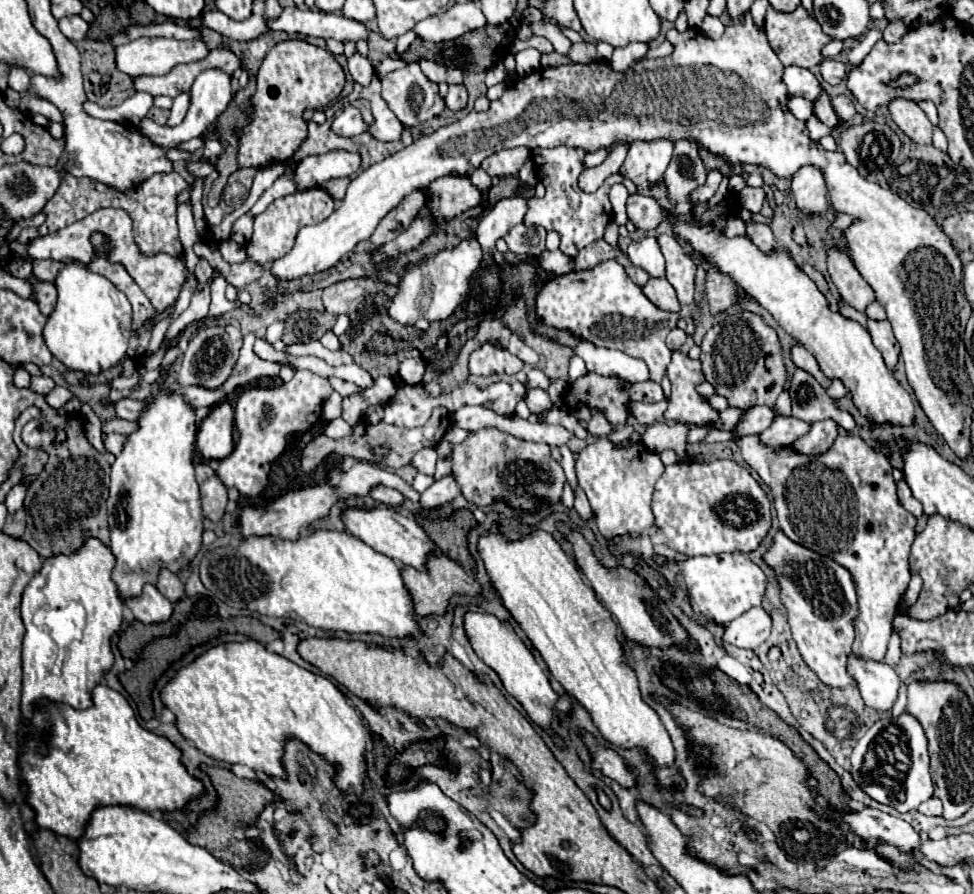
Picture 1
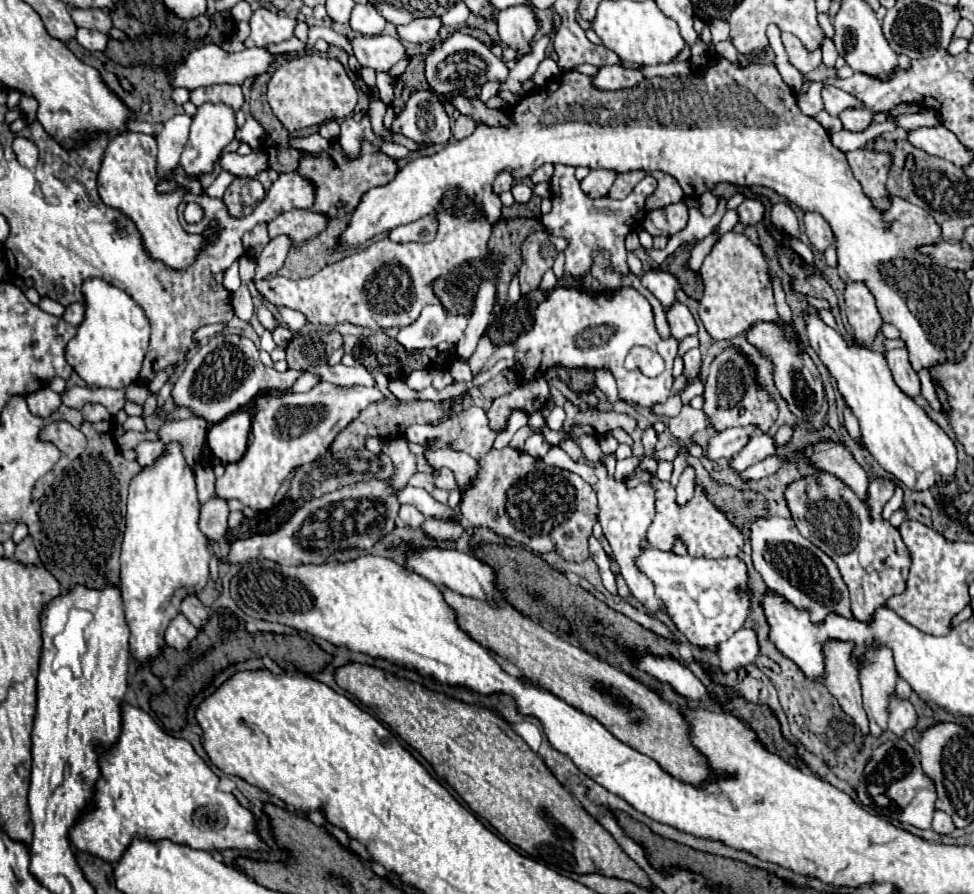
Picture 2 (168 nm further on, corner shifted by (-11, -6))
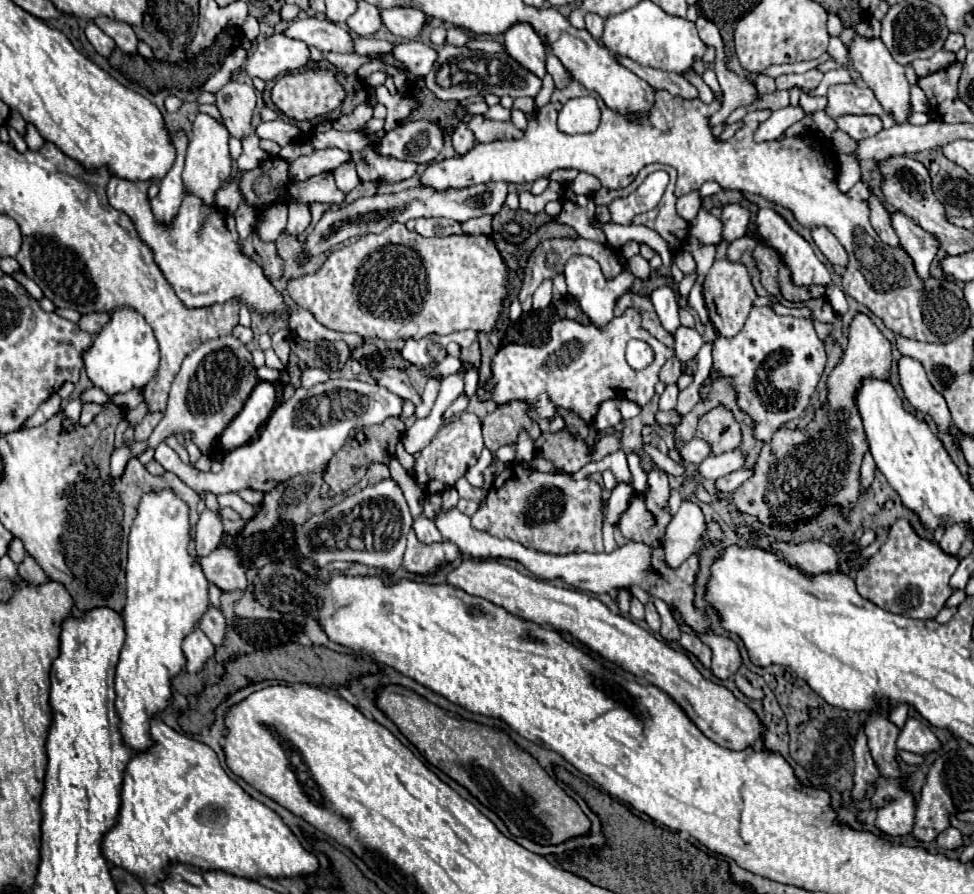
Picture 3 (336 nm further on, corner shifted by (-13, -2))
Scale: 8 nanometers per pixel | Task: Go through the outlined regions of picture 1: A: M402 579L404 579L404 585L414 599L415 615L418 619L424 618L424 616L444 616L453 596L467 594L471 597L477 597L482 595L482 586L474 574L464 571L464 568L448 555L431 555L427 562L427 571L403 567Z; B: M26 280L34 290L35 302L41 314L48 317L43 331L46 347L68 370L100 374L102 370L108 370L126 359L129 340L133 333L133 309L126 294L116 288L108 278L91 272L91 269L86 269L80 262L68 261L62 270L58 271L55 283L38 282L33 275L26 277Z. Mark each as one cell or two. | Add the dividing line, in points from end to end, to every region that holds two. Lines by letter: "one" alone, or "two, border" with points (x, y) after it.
A: one
B: two, border (55, 283), (57, 296), (49, 317)

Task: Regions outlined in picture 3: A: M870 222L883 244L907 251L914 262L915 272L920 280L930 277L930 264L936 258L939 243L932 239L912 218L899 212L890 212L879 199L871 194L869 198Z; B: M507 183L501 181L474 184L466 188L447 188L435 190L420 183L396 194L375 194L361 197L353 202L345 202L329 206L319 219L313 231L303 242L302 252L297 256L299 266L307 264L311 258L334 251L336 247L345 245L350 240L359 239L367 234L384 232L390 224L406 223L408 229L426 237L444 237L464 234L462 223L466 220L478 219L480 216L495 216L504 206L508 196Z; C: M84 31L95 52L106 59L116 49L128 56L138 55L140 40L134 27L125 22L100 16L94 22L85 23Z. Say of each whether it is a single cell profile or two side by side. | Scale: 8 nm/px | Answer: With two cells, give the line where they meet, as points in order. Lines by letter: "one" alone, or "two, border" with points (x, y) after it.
A: two, border (889, 213), (888, 221), (902, 247)
B: two, border (406, 223), (411, 219), (422, 216), (442, 216), (455, 219), (461, 223)
C: two, border (93, 23), (96, 23), (112, 39), (116, 48)

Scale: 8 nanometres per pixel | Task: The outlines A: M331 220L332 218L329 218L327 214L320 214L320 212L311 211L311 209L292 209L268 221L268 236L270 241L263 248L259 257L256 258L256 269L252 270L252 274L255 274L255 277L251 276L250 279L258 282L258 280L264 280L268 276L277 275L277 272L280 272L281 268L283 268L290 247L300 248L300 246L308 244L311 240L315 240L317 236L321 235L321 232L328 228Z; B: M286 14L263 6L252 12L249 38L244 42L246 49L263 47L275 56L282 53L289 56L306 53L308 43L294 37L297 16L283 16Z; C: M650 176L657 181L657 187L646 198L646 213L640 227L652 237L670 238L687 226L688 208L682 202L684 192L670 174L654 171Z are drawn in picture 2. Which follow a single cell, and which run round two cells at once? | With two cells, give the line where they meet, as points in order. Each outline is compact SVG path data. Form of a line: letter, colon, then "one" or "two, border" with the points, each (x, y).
A: two, border (270, 239), (283, 234), (289, 239), (291, 246)
B: two, border (293, 37), (291, 36), (280, 42), (270, 42), (262, 46)
C: two, border (681, 202), (668, 203), (662, 207), (646, 211)

